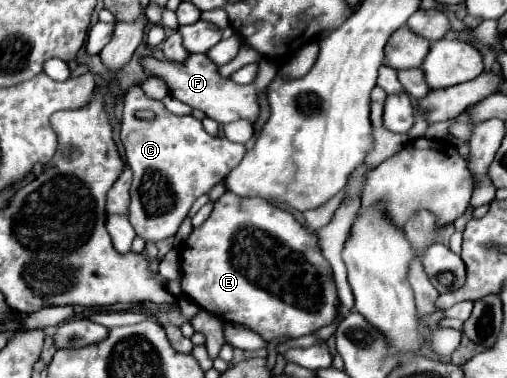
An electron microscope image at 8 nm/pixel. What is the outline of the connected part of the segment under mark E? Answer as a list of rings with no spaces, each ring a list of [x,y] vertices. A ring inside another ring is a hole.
[[[225,191],[217,201],[215,201],[215,209],[211,211],[211,215],[207,217],[207,221],[193,229],[193,233],[189,235],[189,239],[185,241],[185,247],[181,251],[181,289],[185,295],[189,295],[199,307],[203,307],[205,311],[217,315],[219,319],[227,321],[227,323],[237,323],[237,325],[243,325],[255,333],[259,333],[265,341],[273,341],[277,337],[283,337],[283,335],[289,335],[289,337],[301,337],[301,335],[311,335],[313,331],[333,323],[335,319],[335,313],[337,313],[337,307],[339,307],[339,299],[335,295],[335,283],[333,283],[333,275],[331,275],[331,267],[329,263],[323,259],[321,255],[321,249],[319,249],[319,243],[315,239],[315,235],[311,235],[291,213],[283,211],[283,209],[277,209],[273,207],[271,203],[267,203],[265,199],[261,197],[239,197],[231,191]]]

